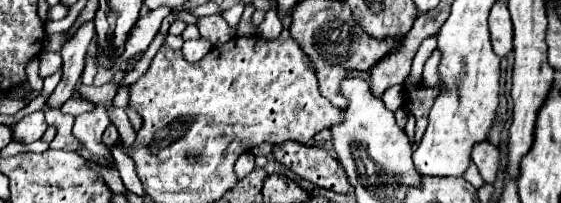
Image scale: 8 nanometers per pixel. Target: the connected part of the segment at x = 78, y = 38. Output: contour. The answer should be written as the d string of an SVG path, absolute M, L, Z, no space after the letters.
M92 21L84 23L78 33L62 47L60 55L62 55L62 81L58 83L58 87L54 89L54 93L50 95L50 99L46 101L46 105L50 109L60 109L74 93L76 85L78 85L78 79L84 71L84 63L86 63L86 51L90 47L90 41L92 41L92 35L94 35L94 25Z

